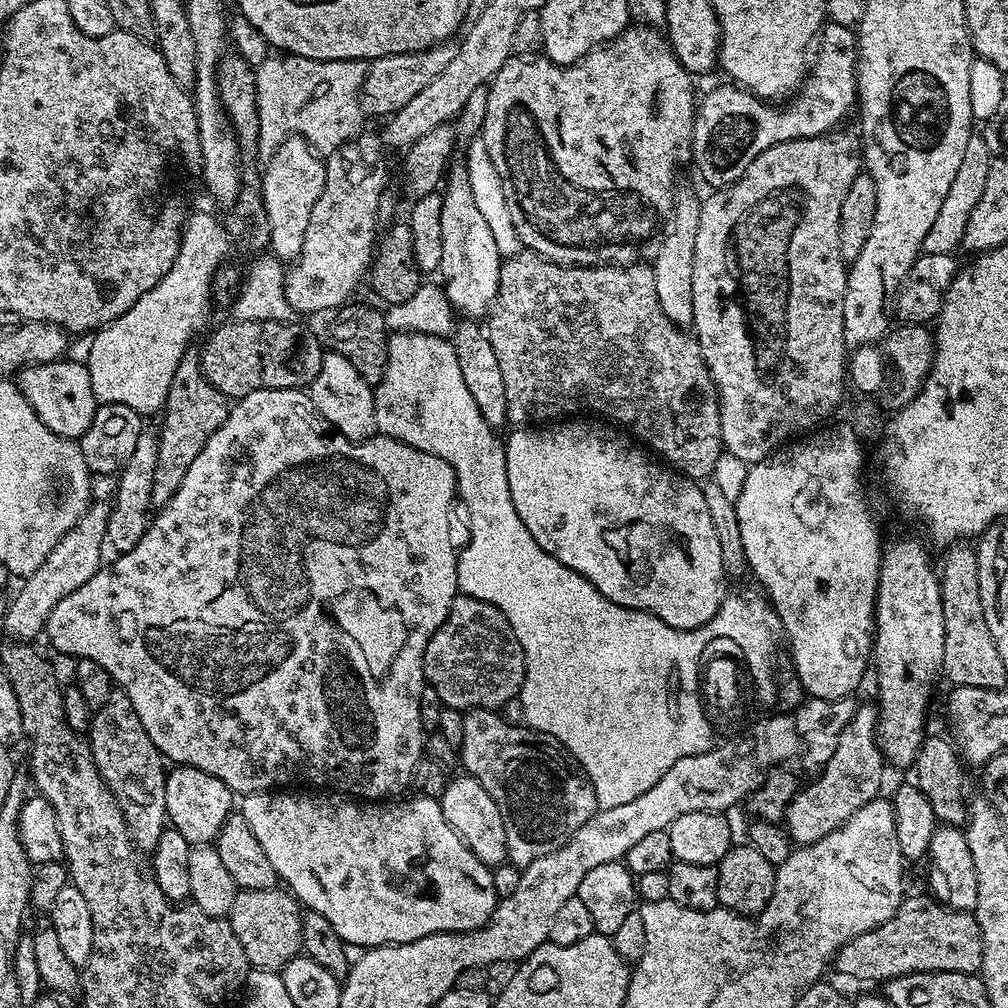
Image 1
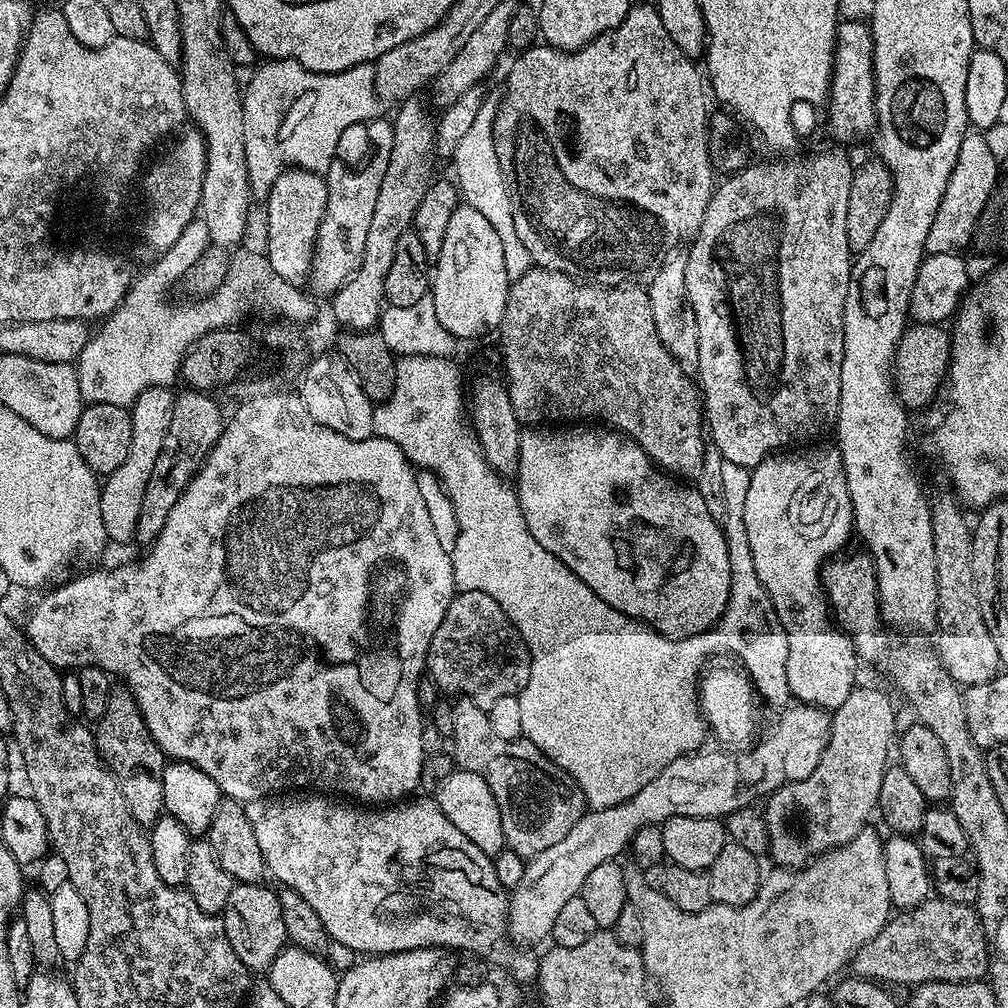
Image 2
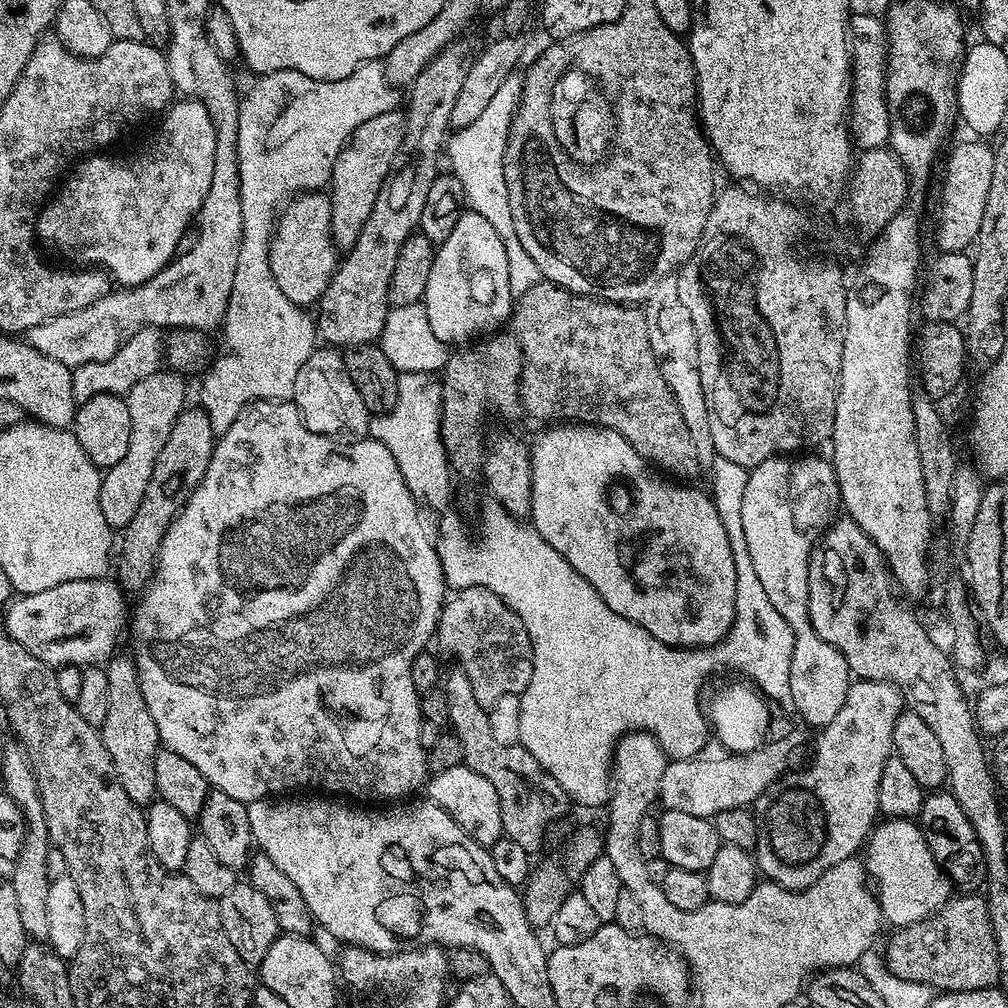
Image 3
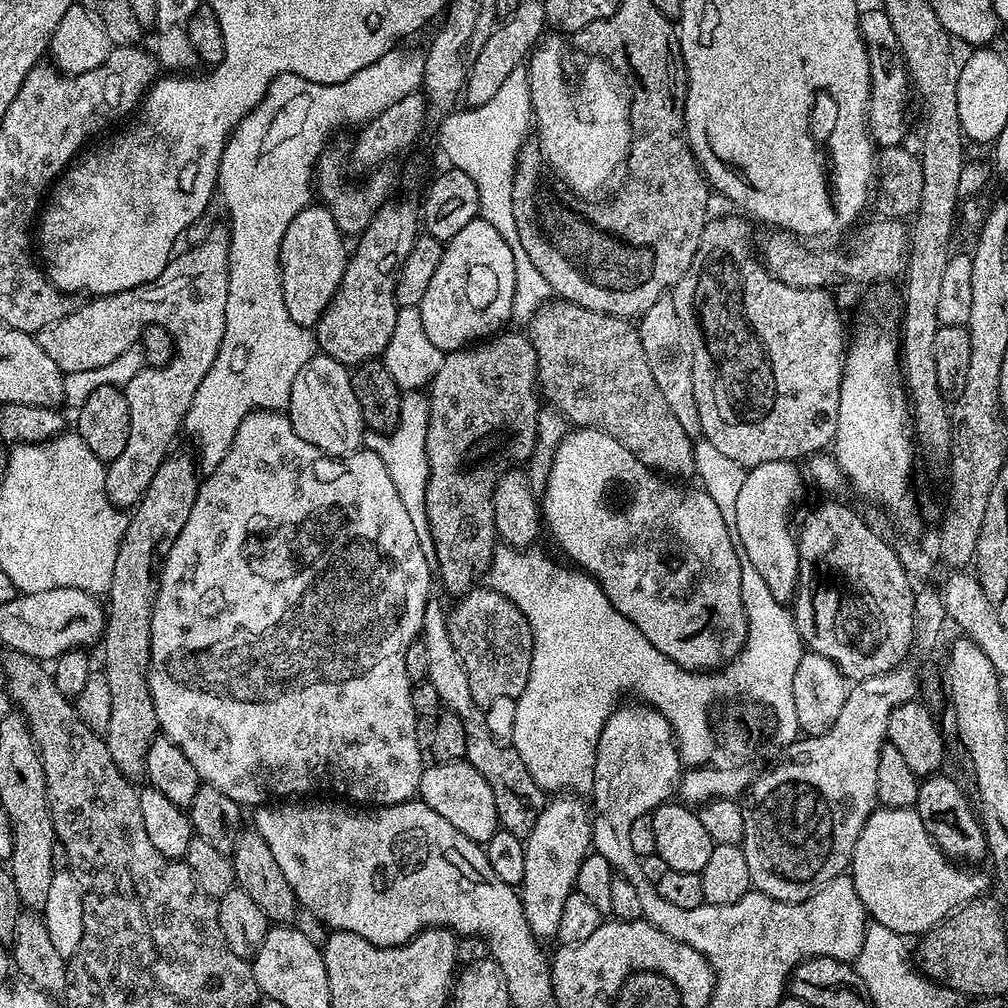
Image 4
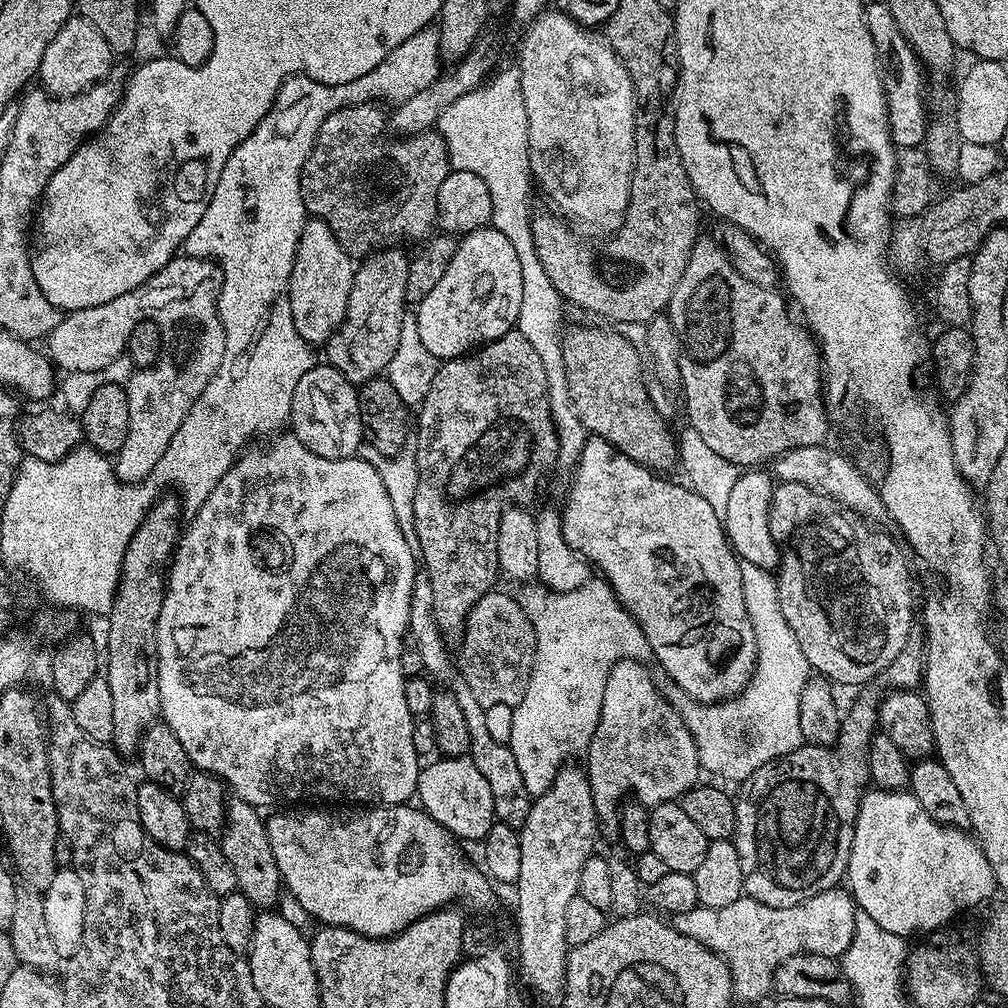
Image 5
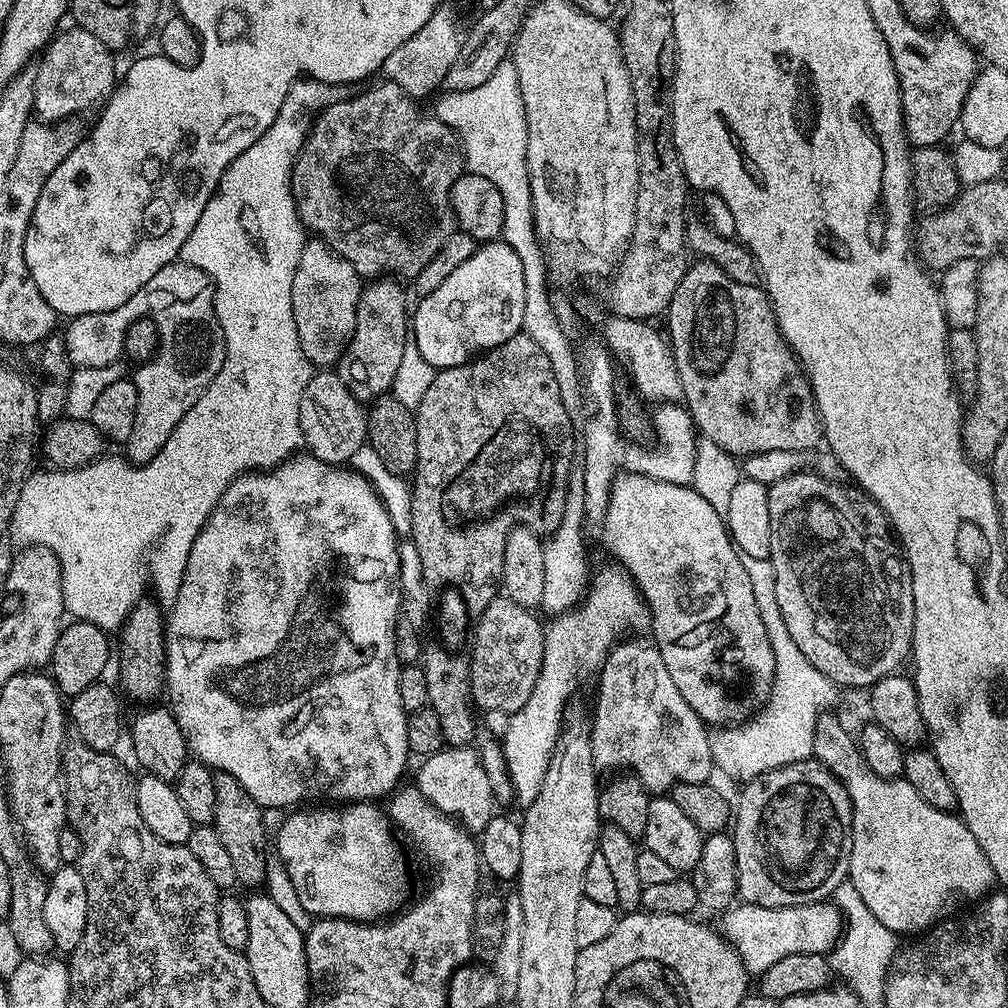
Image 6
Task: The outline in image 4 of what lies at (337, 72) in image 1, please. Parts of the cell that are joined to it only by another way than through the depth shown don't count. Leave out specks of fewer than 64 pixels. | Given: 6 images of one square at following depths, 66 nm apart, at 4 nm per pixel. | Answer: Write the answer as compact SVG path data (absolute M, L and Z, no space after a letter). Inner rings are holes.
M393 50L382 54L382 58L378 58L378 62L366 66L366 70L358 70L358 74L346 78L346 82L338 82L337 84L320 84L317 80L307 80L298 74L290 74L289 72L281 76L275 76L270 82L266 94L258 102L258 106L254 106L254 110L250 110L250 114L246 114L242 118L242 122L228 137L228 143L225 144L224 153L220 159L220 173L216 179L219 199L220 196L224 199L224 208L228 211L226 231L229 235L229 290L226 295L225 336L222 338L222 346L218 350L218 358L214 358L214 366L208 368L206 378L202 378L201 384L198 385L198 391L192 396L190 410L186 414L183 426L186 436L188 432L189 438L196 443L197 453L195 452L195 455L198 457L198 464L201 469L214 469L218 466L218 462L222 462L222 458L226 458L226 454L230 450L230 442L234 442L234 434L238 430L242 418L246 418L251 412L257 410L287 409L290 386L294 386L294 378L298 378L298 370L302 370L302 366L306 366L306 362L310 362L310 358L317 355L318 345L313 329L303 328L298 322L294 322L290 318L290 310L286 310L286 302L282 294L282 278L280 277L280 243L282 242L282 234L286 234L286 226L290 226L290 222L294 222L294 214L298 214L313 199L314 173L318 161L325 155L326 149L324 147L328 144L328 135L331 132L338 131L339 128L346 127L347 124L363 126L378 114L382 114L382 110L388 109L389 106L394 106L394 102L402 102L402 98L406 98L406 94L421 91L424 82L423 55L419 51L417 53L400 51Z

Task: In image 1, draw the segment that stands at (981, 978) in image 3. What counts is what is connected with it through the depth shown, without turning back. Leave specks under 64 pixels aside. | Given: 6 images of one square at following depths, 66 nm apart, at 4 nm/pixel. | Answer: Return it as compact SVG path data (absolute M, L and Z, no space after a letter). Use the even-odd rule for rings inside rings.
M909 895L882 926L874 926L874 930L866 930L866 934L858 934L858 938L841 946L836 951L834 968L852 980L879 982L919 972L979 973L984 943L975 915L947 908L931 895L923 895Z

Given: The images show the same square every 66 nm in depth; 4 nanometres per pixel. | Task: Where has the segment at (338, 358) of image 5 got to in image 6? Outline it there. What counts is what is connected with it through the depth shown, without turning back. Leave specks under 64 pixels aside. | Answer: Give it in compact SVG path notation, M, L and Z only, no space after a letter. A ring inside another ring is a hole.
M376 278L369 284L372 285L361 291L354 334L343 355L346 363L342 379L354 398L361 402L371 402L391 393L403 348L410 336L410 312L404 309L404 288L400 285L403 283L396 278Z

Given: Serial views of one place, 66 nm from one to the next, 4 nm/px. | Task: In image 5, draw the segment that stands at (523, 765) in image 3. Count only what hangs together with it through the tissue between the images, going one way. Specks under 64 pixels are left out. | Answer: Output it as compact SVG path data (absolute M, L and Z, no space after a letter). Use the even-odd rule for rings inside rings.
M417 575L412 591L412 613L408 619L408 632L411 643L416 652L422 654L424 672L433 681L445 680L447 687L458 698L458 706L462 706L462 715L466 718L466 726L470 729L470 746L472 751L470 759L474 766L478 766L478 771L482 773L482 778L490 782L490 798L494 798L494 810L497 821L501 824L509 824L517 830L524 827L526 818L532 809L534 797L526 790L526 782L522 782L522 774L518 770L518 762L514 758L512 749L508 747L503 739L495 740L492 732L488 729L486 709L480 705L478 698L470 694L470 686L466 686L464 677L458 674L457 665L448 657L446 638L440 632L440 627L436 625L434 618L434 590L430 590L430 582L427 575Z

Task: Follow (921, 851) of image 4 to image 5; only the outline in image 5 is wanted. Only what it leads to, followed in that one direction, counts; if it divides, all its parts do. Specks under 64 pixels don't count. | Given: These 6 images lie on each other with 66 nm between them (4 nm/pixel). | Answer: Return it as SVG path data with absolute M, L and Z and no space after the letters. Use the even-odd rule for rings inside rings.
M877 787L865 791L860 798L854 842L848 859L846 888L851 892L859 911L870 914L870 918L874 918L882 930L890 930L890 934L905 938L916 936L919 932L935 933L932 932L935 928L942 927L959 912L983 900L991 901L998 892L996 875L986 854L965 829L949 828L946 824L934 822L934 818L922 810L922 802L918 802L911 791Z

